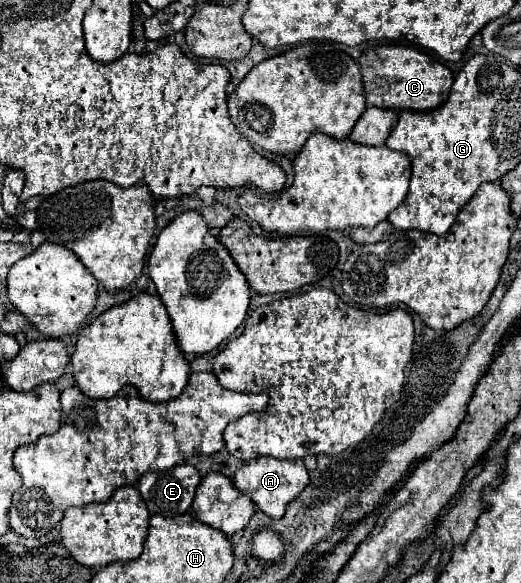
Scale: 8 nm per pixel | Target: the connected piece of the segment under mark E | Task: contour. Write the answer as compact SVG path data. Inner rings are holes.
M183 463L167 471L145 473L137 489L151 513L183 515L191 509L199 481L199 471L193 465Z

